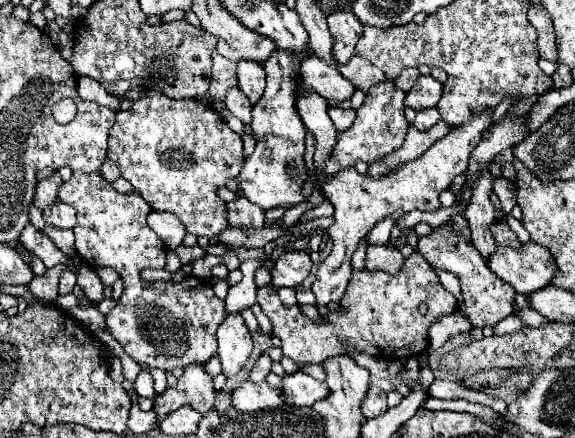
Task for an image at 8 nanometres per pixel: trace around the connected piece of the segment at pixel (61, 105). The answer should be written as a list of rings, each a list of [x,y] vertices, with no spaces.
[[[64,98],[52,106],[52,116],[56,122],[68,122],[72,116],[76,116],[76,104],[72,98]]]

